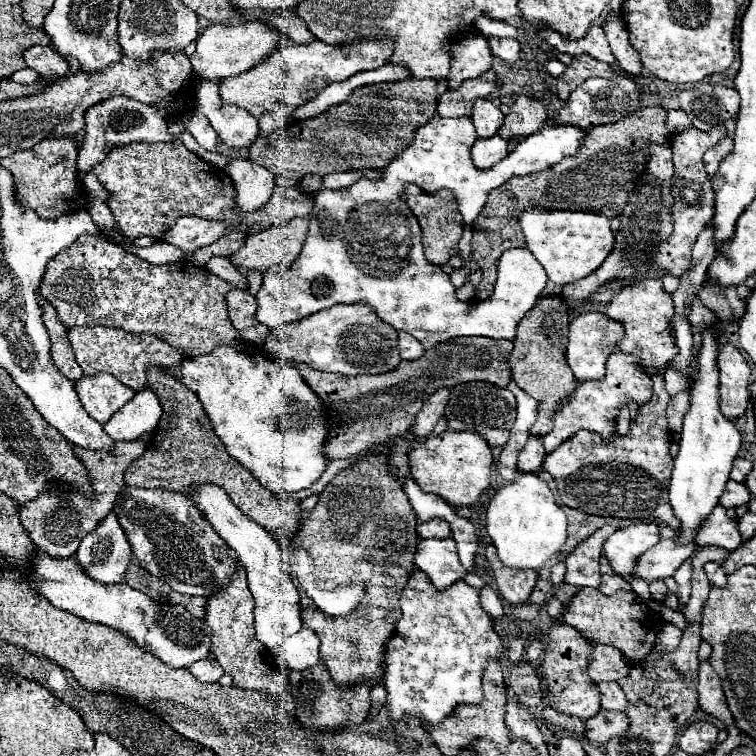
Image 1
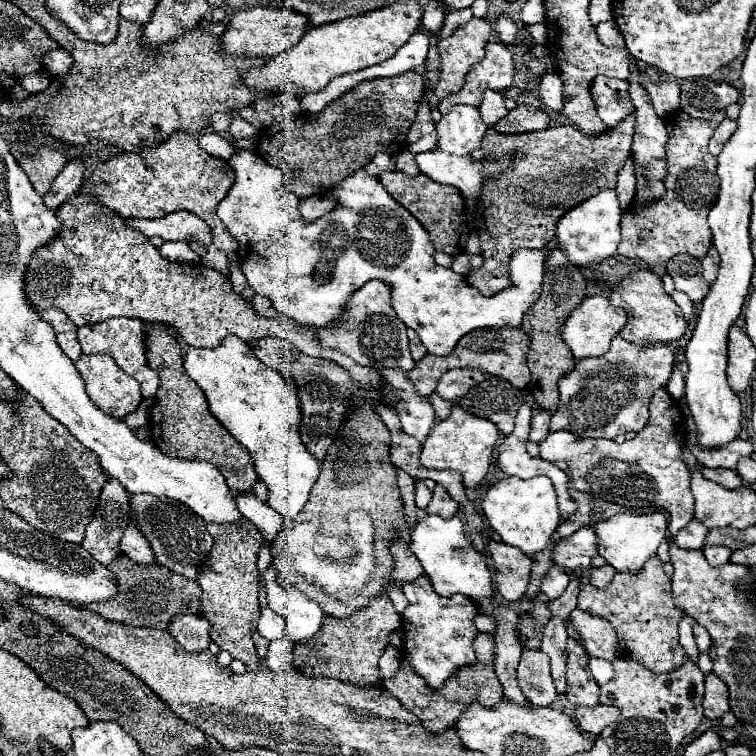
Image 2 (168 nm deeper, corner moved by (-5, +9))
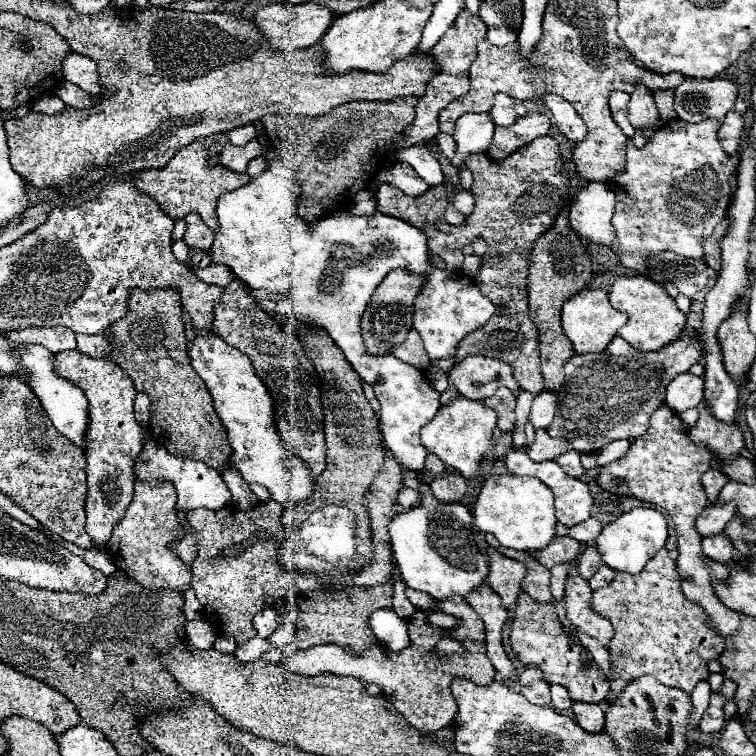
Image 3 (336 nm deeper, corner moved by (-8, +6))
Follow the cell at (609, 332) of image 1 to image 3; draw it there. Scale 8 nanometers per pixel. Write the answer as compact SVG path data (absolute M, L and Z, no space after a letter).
M582 290L572 300L566 300L562 306L562 328L570 338L576 354L602 352L616 336L616 332L626 324L628 316L614 310L608 302L608 294L604 290Z

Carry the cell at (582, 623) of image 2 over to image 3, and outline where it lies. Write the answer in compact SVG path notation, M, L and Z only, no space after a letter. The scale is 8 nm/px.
M576 566L570 568L566 582L566 616L576 628L596 638L602 646L608 646L614 636L614 628L606 618L590 610L590 594L592 590L588 582L578 576Z

